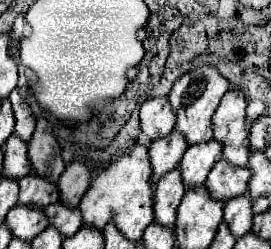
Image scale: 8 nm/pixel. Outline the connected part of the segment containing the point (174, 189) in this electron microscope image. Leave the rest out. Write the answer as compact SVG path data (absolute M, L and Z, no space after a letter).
M174 168L168 174L164 174L158 184L156 184L156 194L154 194L154 212L156 212L156 222L162 226L172 226L176 222L176 210L178 204L184 196L184 184L180 182L180 170Z

